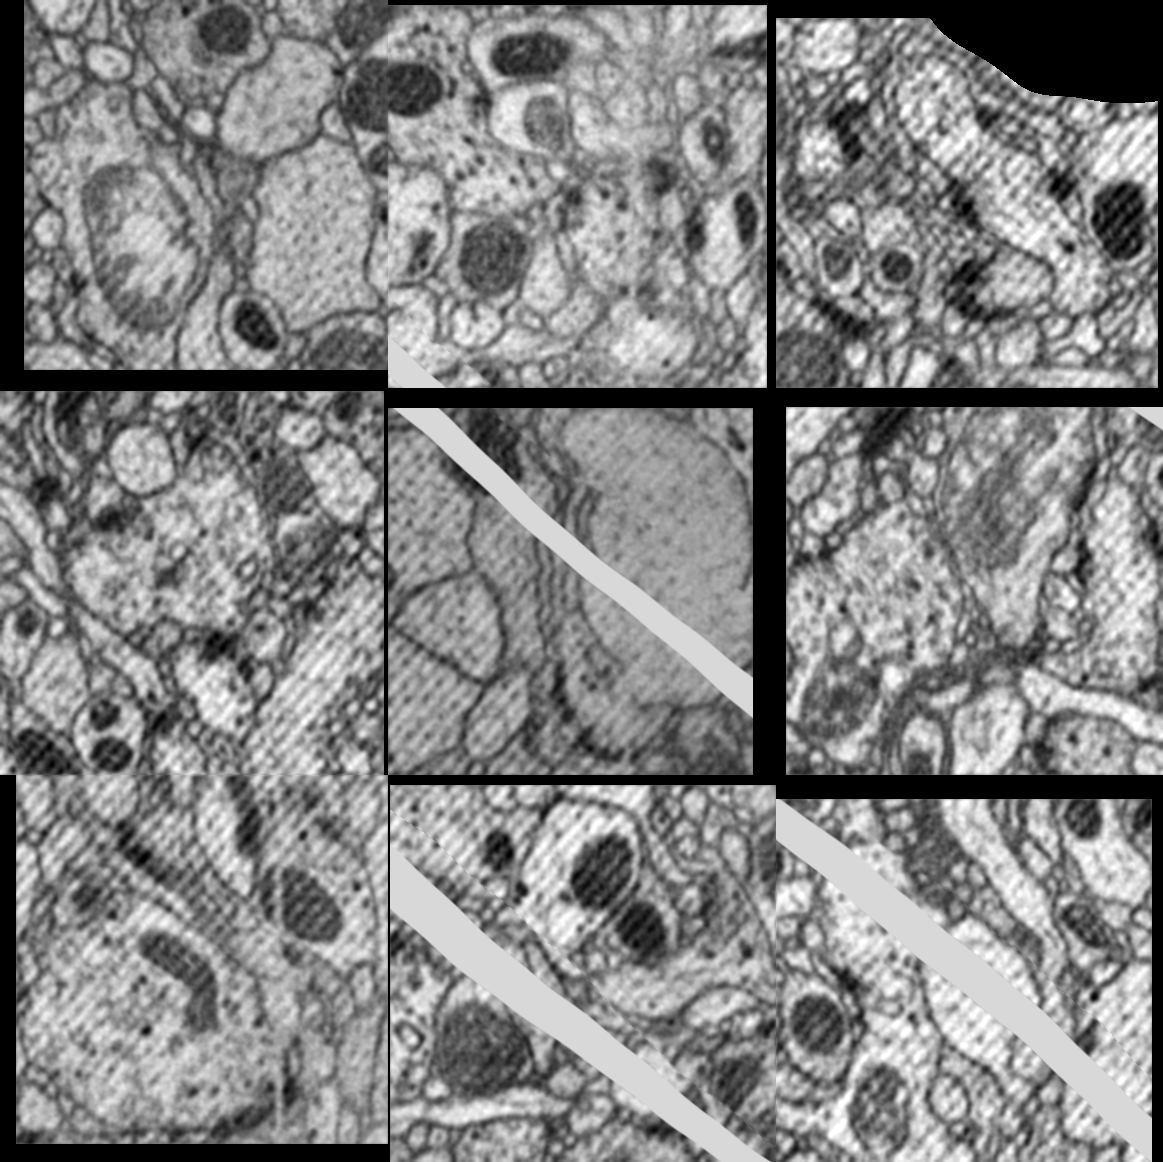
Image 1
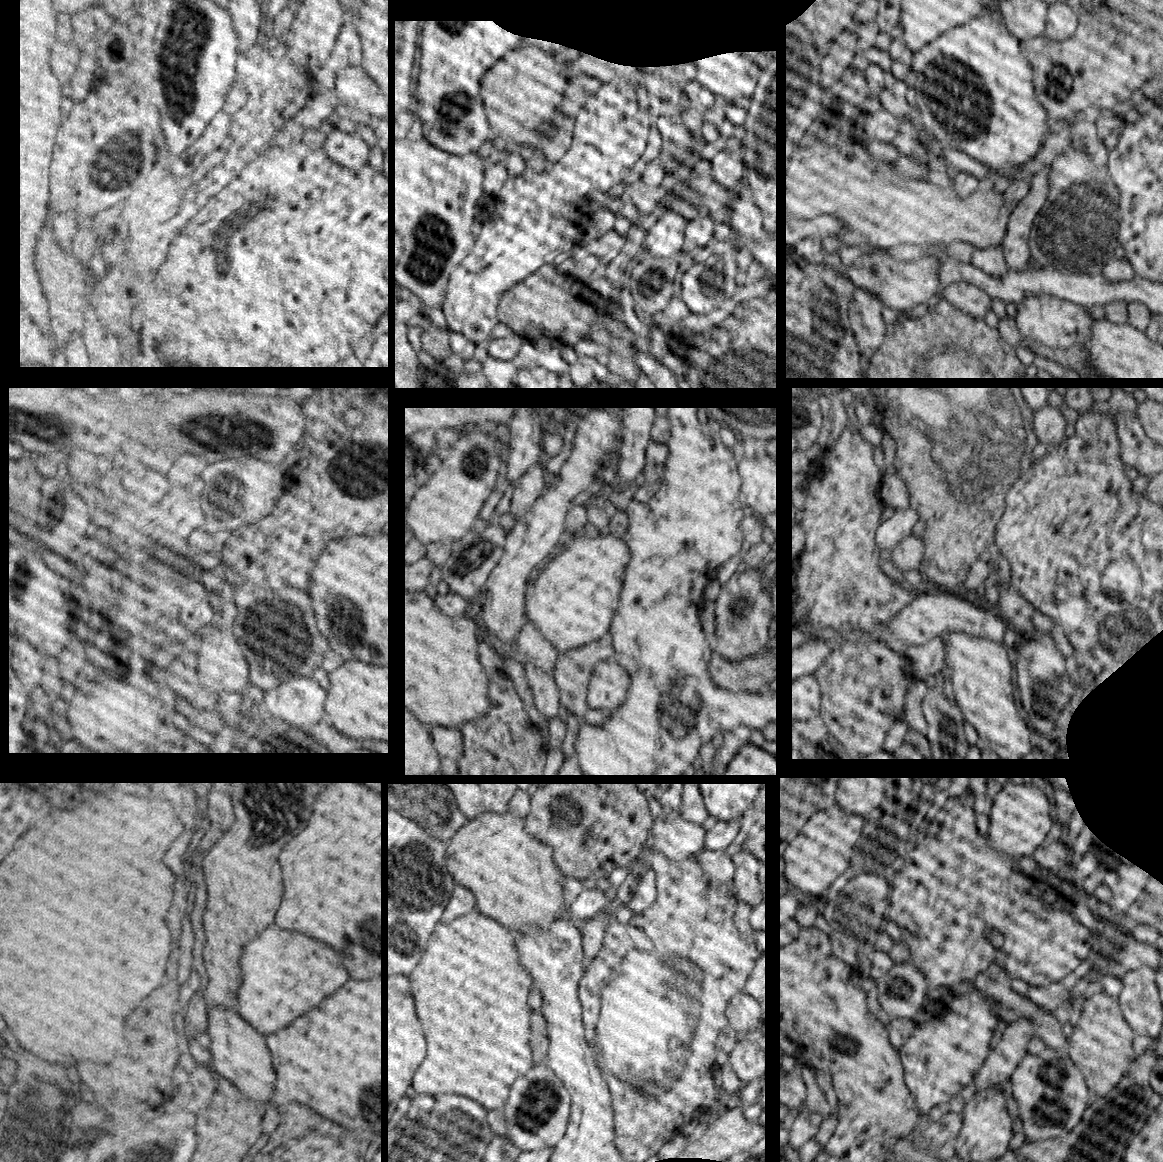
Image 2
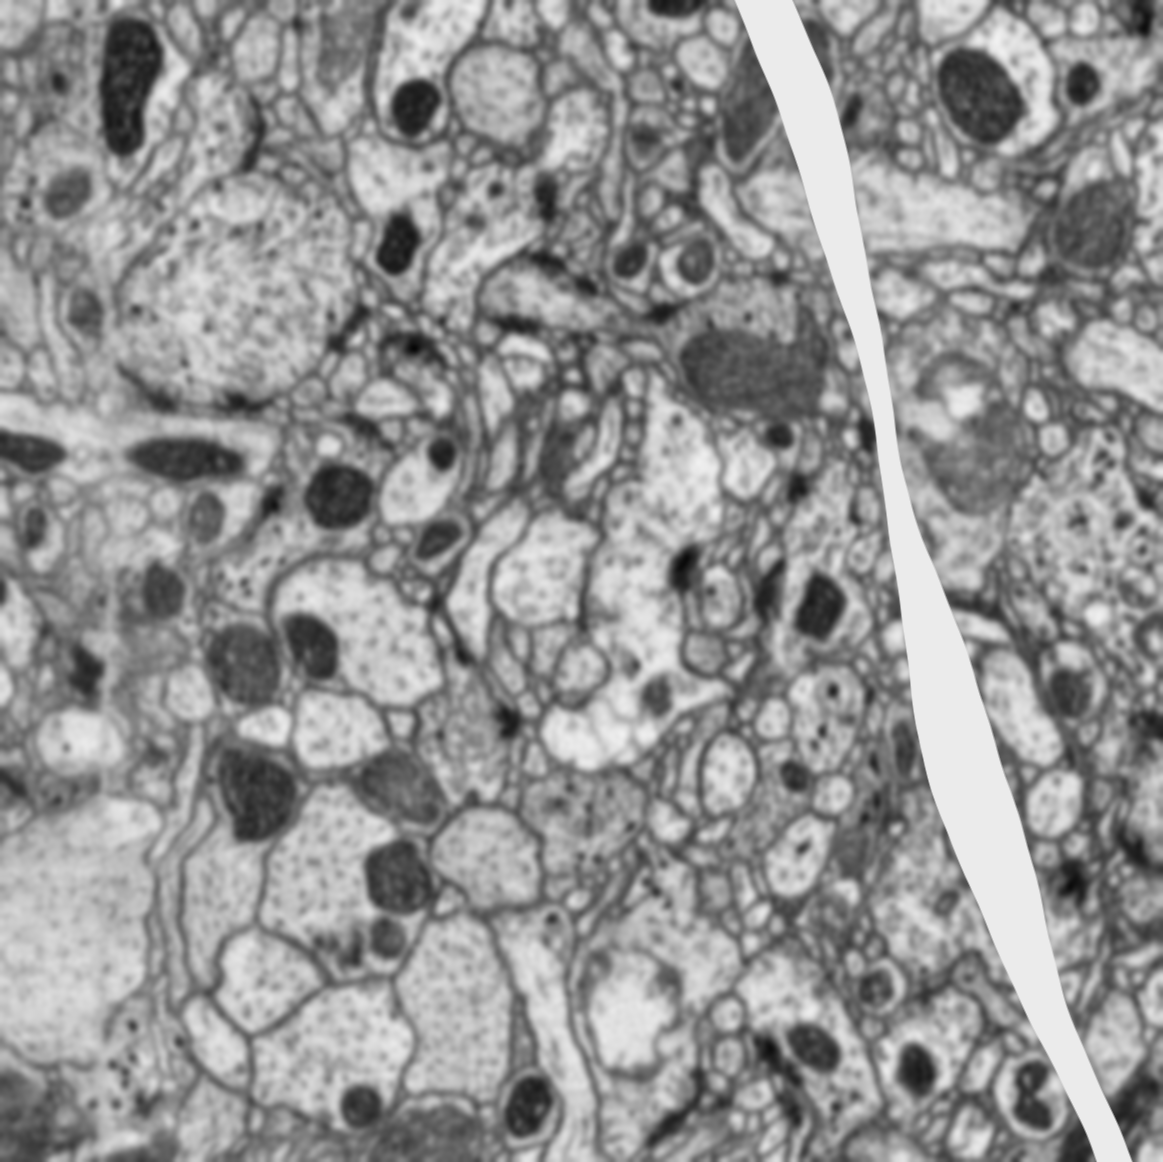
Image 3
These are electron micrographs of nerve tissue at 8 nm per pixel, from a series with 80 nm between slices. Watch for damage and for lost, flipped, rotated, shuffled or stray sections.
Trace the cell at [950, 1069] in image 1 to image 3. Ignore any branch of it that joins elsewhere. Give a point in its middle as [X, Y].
[549, 641]

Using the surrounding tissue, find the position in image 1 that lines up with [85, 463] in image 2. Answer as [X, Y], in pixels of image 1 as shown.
[683, 85]

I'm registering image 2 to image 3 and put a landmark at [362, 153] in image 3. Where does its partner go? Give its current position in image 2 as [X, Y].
[402, 164]

